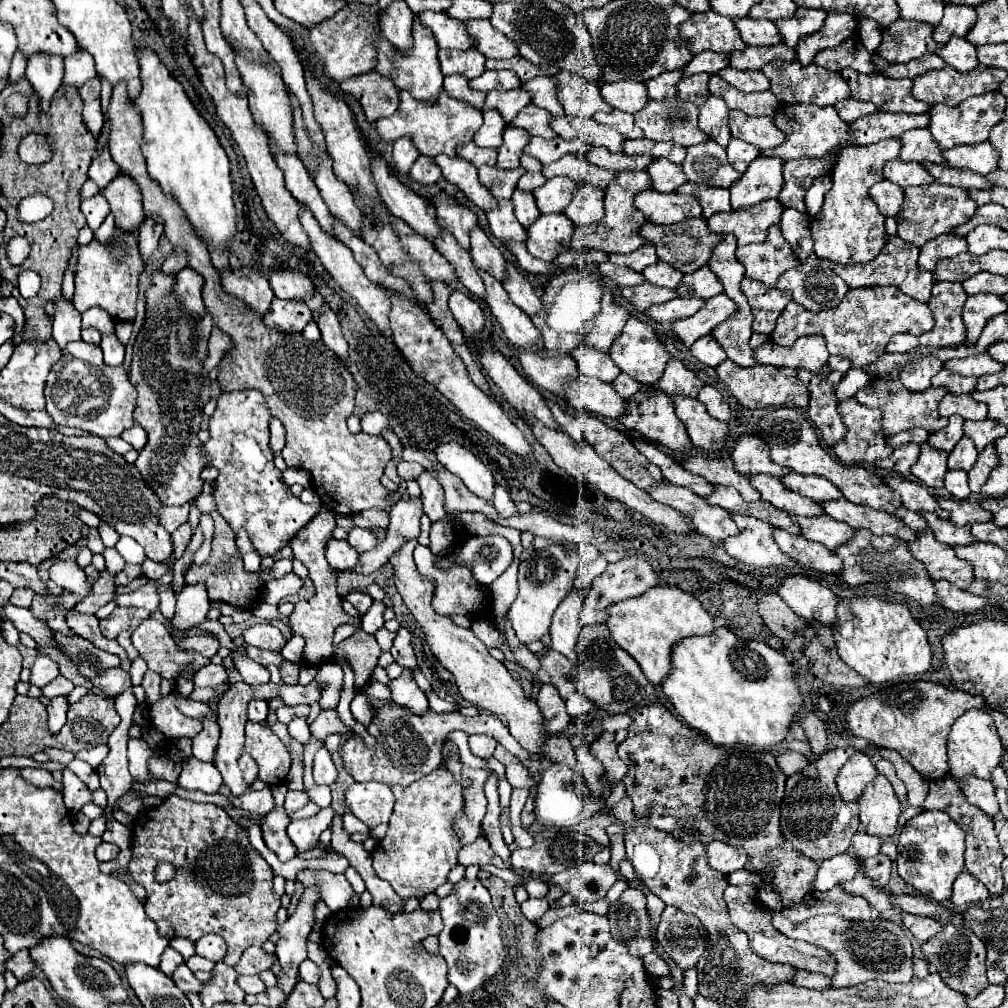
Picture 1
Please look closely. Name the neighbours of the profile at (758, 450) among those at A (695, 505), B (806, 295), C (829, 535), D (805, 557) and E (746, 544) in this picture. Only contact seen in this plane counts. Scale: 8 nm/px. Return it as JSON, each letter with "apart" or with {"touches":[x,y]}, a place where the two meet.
{"A":"apart","B":"apart","C":"apart","D":"apart","E":"apart"}

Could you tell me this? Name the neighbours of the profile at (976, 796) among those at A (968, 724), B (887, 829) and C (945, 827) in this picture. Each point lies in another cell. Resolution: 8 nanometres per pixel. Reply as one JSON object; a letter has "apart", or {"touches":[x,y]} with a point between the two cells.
{"A":{"touches":[975,776]},"B":"apart","C":"apart"}

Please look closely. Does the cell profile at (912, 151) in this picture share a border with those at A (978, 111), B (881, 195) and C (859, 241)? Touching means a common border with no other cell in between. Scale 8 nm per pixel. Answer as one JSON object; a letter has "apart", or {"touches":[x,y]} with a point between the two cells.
{"A":{"touches":[933,139]},"B":"apart","C":{"touches":[900,148]}}

